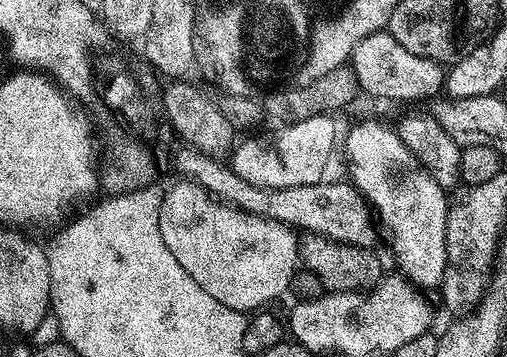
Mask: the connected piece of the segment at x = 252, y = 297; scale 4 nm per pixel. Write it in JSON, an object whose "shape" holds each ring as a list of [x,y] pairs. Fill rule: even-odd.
{"shape":[[[185,179],[175,180],[171,189],[162,195],[160,207],[160,235],[164,235],[164,247],[176,255],[176,263],[198,284],[216,303],[232,307],[236,311],[249,314],[261,310],[269,301],[274,301],[282,292],[294,284],[294,275],[300,269],[300,237],[288,225],[279,221],[269,221],[251,213],[241,213],[229,205],[205,193],[199,185]]]}

